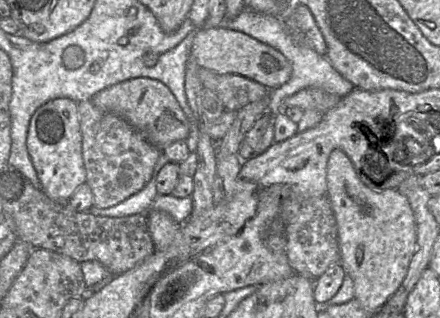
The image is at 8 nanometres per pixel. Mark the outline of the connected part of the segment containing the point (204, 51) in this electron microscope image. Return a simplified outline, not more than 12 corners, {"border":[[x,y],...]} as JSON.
{"border":[[204,26],[190,51],[198,67],[268,90],[291,77],[288,60],[239,31]]}

